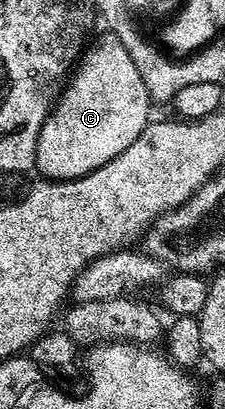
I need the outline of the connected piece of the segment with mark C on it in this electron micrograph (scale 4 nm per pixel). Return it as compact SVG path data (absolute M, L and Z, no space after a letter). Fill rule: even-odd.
M103 33L104 36L83 53L80 61L75 65L60 97L55 101L50 115L44 120L40 128L40 136L36 140L36 160L34 165L37 173L46 180L65 180L68 178L83 178L84 175L92 173L96 168L108 164L140 132L144 132L146 123L151 121L152 103L150 93L136 69L132 64L132 56L128 56L128 48L120 44L120 40L112 33Z

